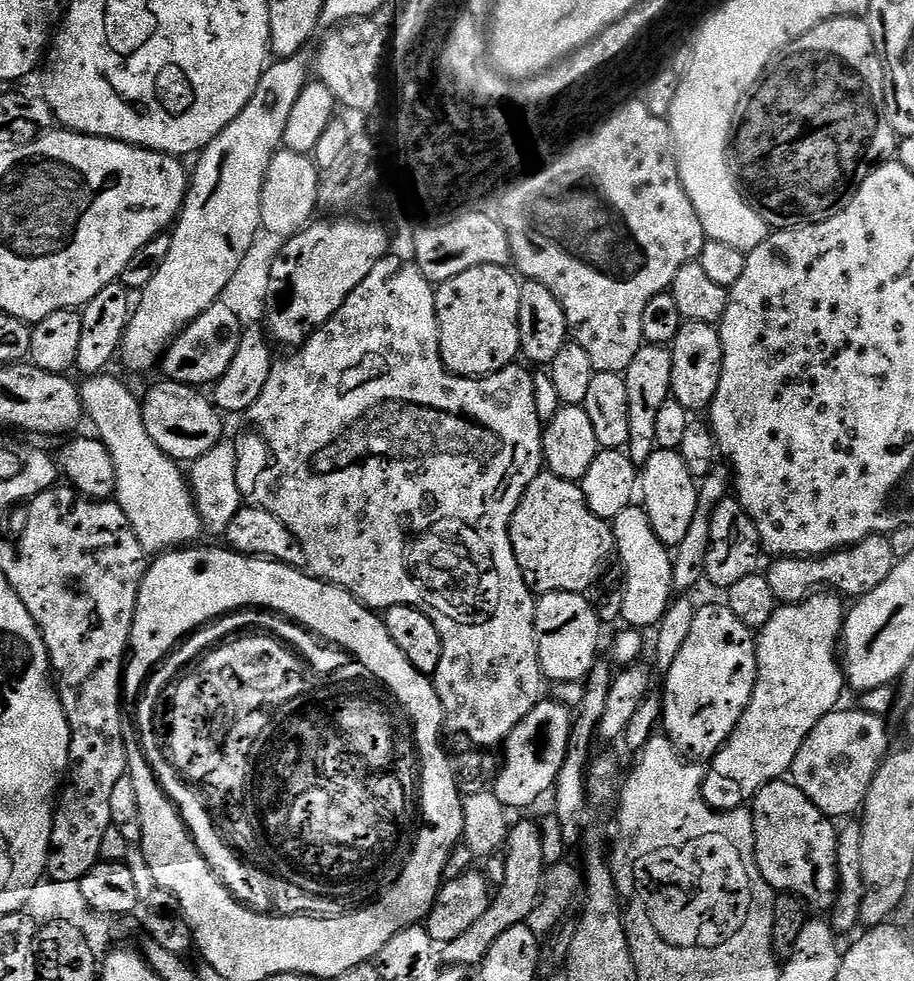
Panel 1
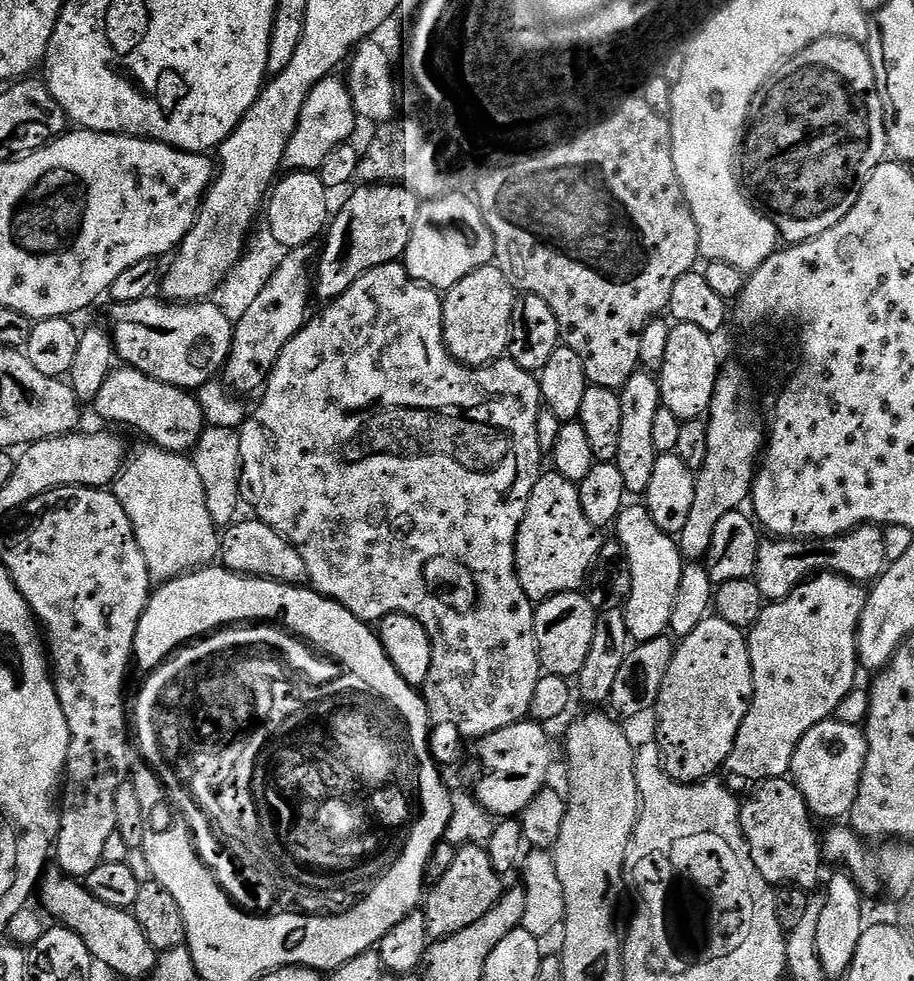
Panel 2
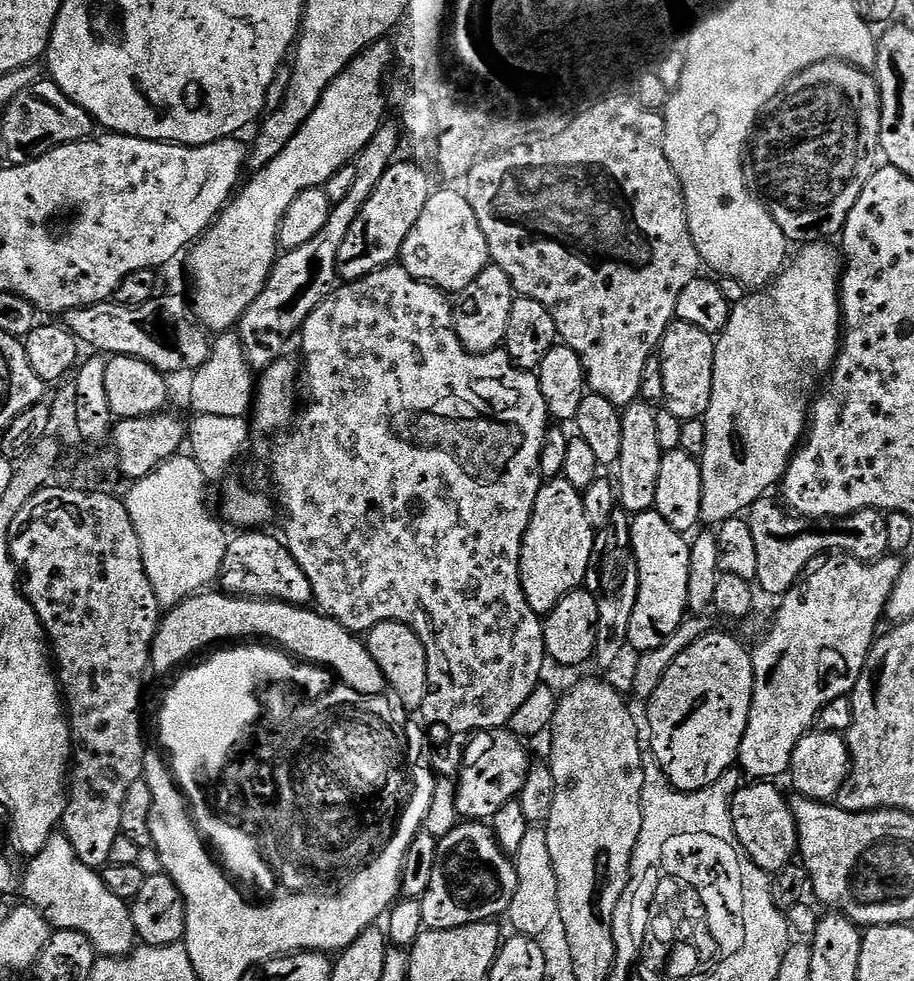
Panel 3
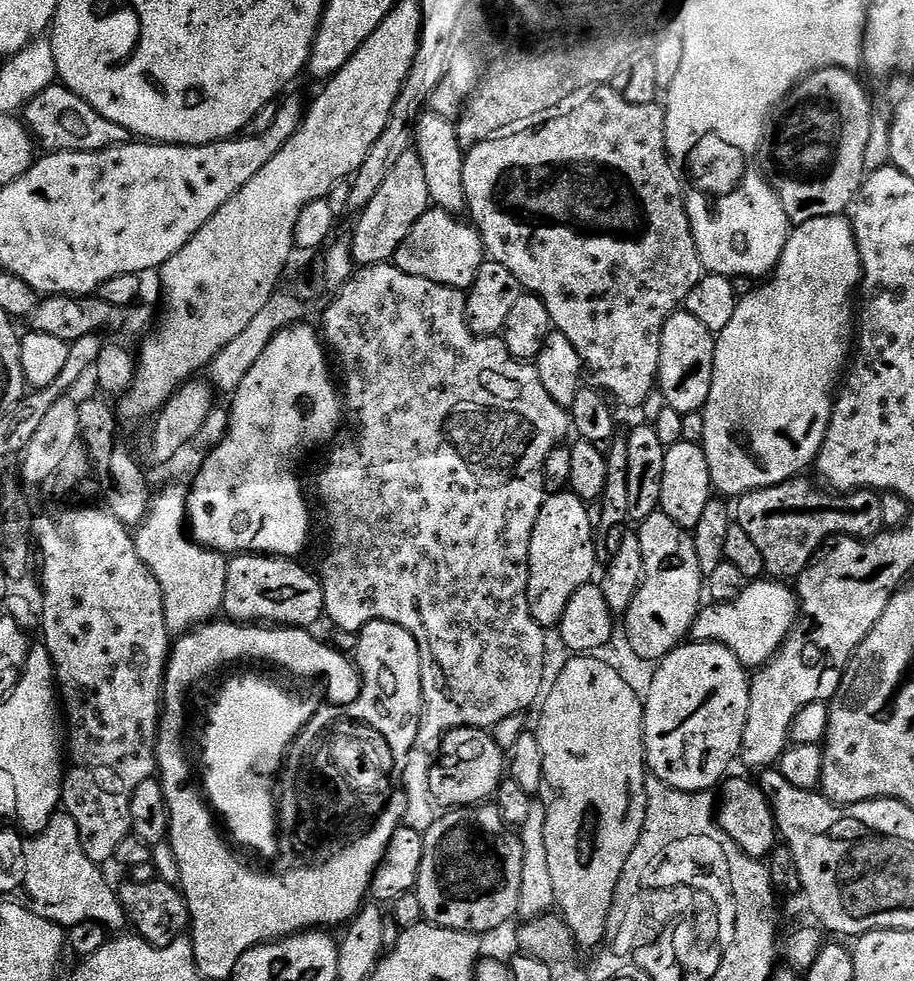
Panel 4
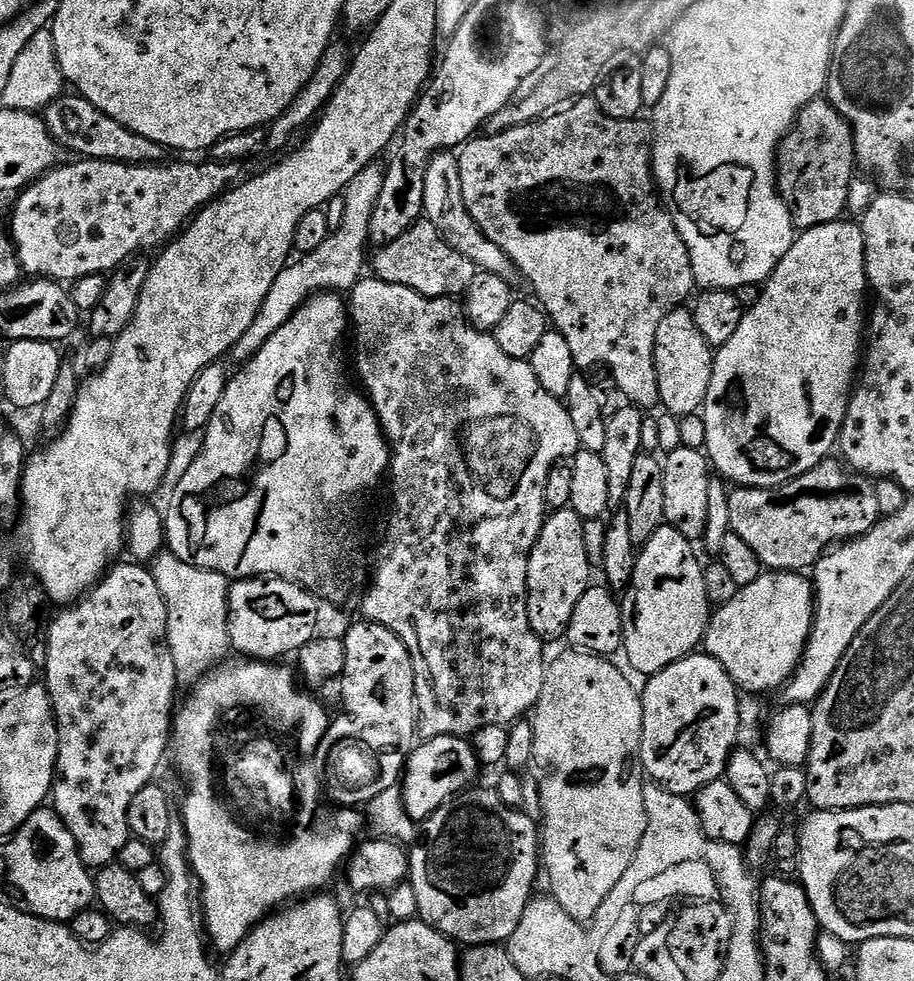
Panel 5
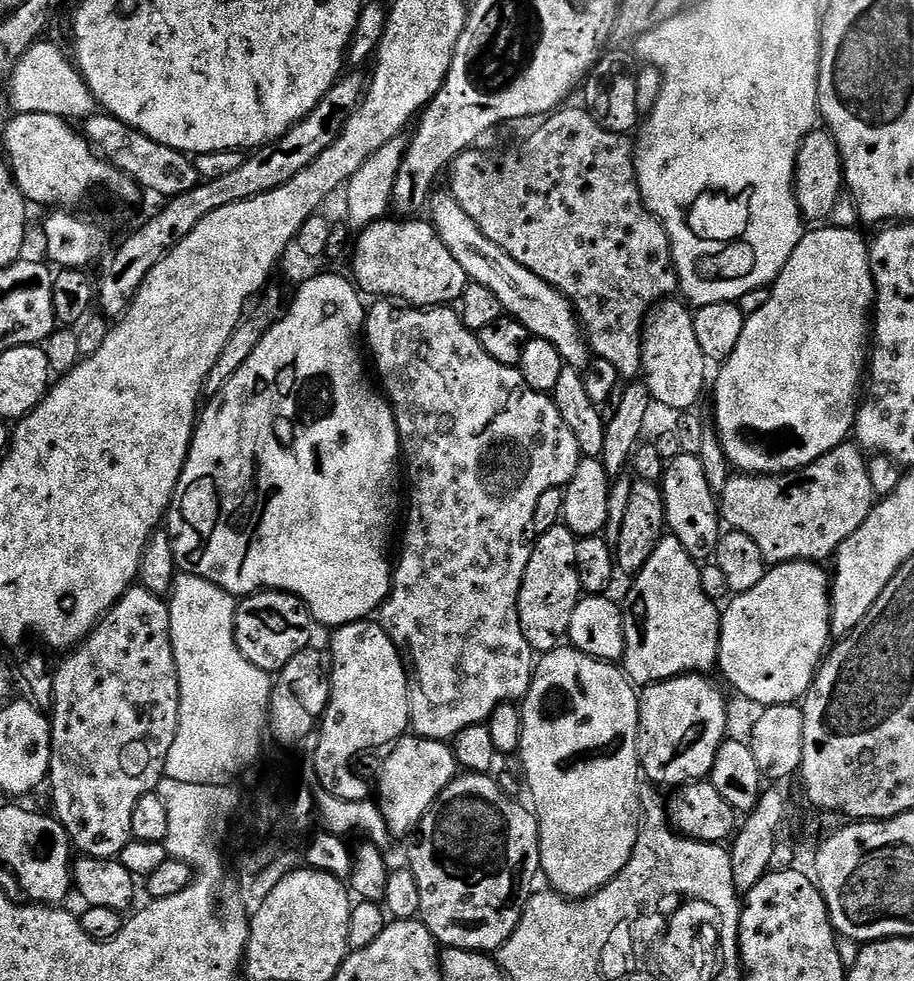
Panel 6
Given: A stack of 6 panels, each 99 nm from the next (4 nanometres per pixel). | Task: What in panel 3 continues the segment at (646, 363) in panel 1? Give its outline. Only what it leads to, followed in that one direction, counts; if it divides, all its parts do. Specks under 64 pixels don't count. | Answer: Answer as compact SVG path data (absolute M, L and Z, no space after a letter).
M637 402L623 409L620 418L622 450L618 467L615 469L617 472L614 484L618 489L619 507L629 514L650 512L656 507L658 469L662 467L662 458L664 457L664 451L658 444L656 413L657 409L651 403Z

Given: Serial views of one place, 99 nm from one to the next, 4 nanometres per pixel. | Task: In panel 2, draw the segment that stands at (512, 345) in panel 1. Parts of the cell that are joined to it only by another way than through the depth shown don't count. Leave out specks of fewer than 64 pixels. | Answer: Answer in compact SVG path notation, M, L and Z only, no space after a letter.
M490 263L466 274L462 282L443 293L444 345L459 364L483 366L501 359L512 341L512 315L517 291L502 274L502 270Z

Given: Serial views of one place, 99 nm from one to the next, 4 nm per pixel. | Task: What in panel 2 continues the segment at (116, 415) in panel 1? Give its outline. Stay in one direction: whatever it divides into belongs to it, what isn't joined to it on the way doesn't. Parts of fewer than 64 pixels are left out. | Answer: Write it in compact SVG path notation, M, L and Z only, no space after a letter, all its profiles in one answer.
M155 446L144 447L148 448L131 453L110 491L118 498L118 502L122 502L122 510L126 510L130 518L136 541L142 550L142 558L146 558L146 566L153 581L163 582L211 565L220 555L221 533L207 509L206 490L203 489L202 478L195 469L194 460L183 452L168 452L165 448Z

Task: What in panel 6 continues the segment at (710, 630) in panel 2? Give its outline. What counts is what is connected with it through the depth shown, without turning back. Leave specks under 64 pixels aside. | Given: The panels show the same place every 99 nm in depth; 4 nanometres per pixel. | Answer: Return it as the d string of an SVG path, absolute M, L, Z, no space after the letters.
M693 674L647 685L639 698L638 746L643 775L656 786L707 781L714 758L728 735L725 697L720 697L719 690L708 678Z

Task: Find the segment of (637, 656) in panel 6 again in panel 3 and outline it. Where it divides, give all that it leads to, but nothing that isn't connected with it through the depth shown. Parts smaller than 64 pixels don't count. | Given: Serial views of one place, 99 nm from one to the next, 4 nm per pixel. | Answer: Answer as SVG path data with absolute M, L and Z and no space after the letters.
M656 511L638 512L631 517L632 547L631 555L634 557L634 565L637 576L640 579L638 586L637 602L634 604L630 617L627 647L636 654L641 652L653 652L678 630L678 626L689 615L688 611L688 587L690 586L690 550L691 543L686 539L685 533L674 530L666 518L662 518Z

